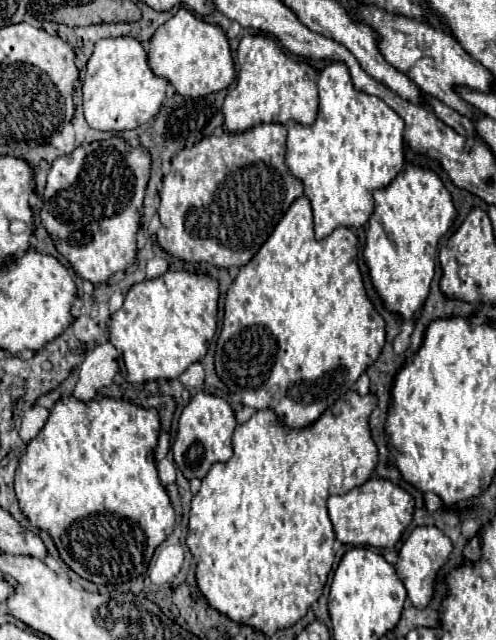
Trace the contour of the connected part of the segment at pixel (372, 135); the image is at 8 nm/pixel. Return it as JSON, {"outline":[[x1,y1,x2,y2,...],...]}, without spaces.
{"outline":[[345,63,327,65,319,73,317,89,319,89,317,121,309,127,303,127,295,121,289,121,285,125,289,131,285,163,291,175,303,183,305,187,303,195,311,199,315,237,325,239,337,227,359,229,367,225,373,213,373,191,387,187,399,175,399,171,403,171,405,151,403,151,403,119,381,99,357,91,351,83,349,69]]}

